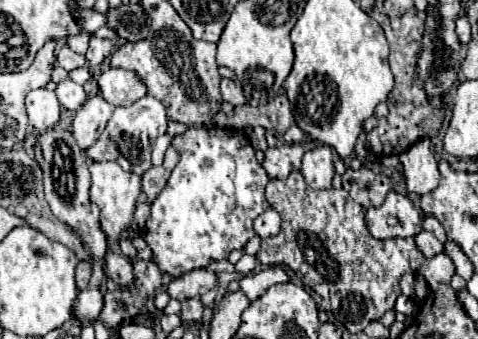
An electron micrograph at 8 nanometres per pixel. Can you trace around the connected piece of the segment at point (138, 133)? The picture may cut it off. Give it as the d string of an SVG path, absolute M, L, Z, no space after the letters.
M145 95L143 99L135 101L129 107L115 107L101 137L83 153L91 161L117 161L125 171L143 175L145 171L151 169L153 143L165 131L167 131L167 115L163 103L151 95Z

